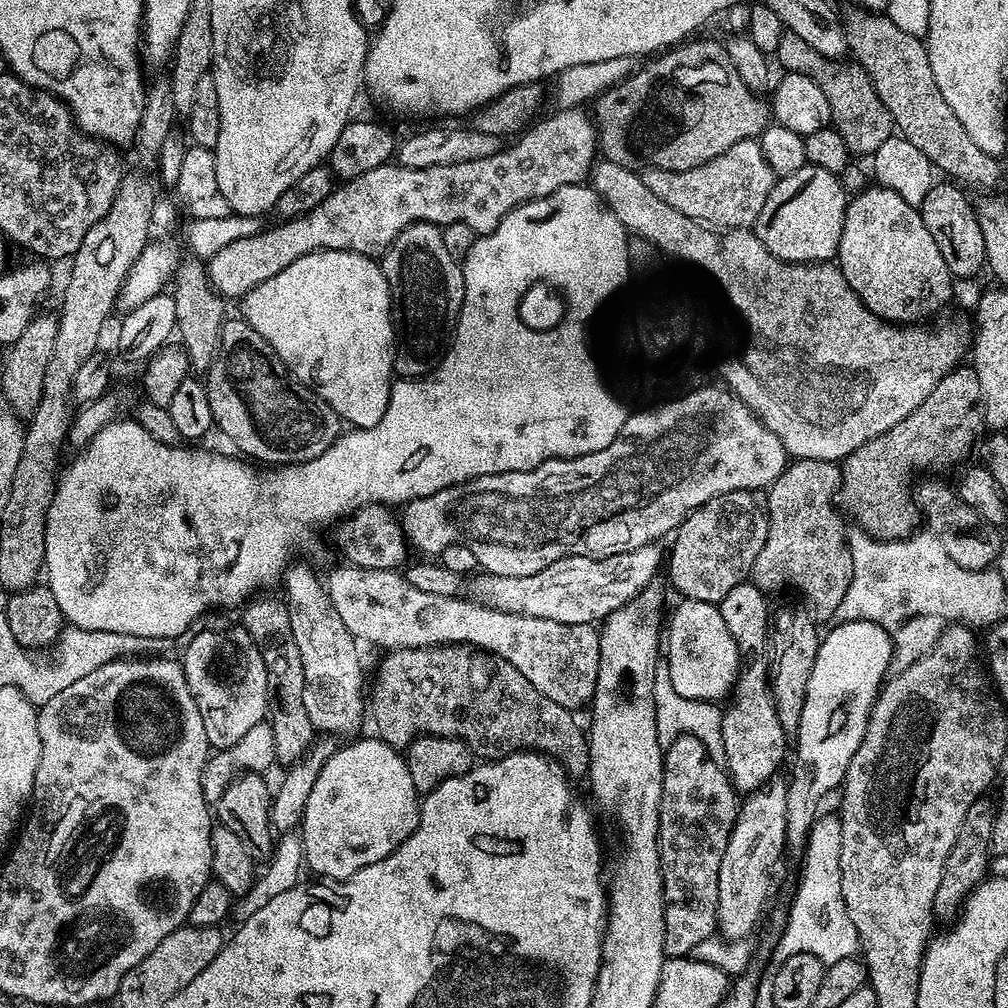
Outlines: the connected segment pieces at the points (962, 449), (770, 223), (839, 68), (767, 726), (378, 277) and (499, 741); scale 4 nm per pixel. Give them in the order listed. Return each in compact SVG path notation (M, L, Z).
M957 366L952 369L951 372L946 373L943 378L938 382L938 386L934 386L934 390L930 390L930 394L922 402L922 406L918 406L918 410L914 410L906 418L902 418L902 422L898 422L890 430L886 430L878 438L874 438L870 442L866 442L862 446L858 446L858 450L854 450L848 456L844 457L842 461L842 467L840 470L840 491L839 495L844 496L843 507L849 508L852 511L852 516L854 519L855 527L863 528L869 536L872 536L876 540L906 540L909 536L913 535L914 529L917 527L916 519L919 521L921 519L922 513L916 506L914 499L913 489L910 487L910 480L908 484L908 471L911 468L928 468L931 464L948 464L951 460L964 460L968 456L968 451L973 448L977 443L978 437L985 431L984 427L984 399L982 398L982 386L976 388L976 383L978 383L978 378L976 377L975 371L968 366Z
M809 163L794 174L779 177L754 225L762 246L785 264L835 261L850 199L849 193L844 193L844 184L840 180L843 179L837 173Z
M785 31L784 37L778 42L774 60L775 63L777 60L781 64L784 72L806 74L806 78L818 82L822 94L826 94L826 102L830 102L831 127L836 128L838 134L842 134L842 142L846 142L849 153L853 157L871 157L882 142L886 142L894 135L890 110L886 110L882 98L878 98L878 90L874 90L874 82L870 82L870 78L861 64L845 62L843 59L826 58L822 54L818 54L818 50L814 50L814 46L802 42L802 38L798 38L798 34L789 31Z
M745 582L734 586L717 605L719 613L722 615L722 620L728 631L730 631L730 636L734 638L742 657L741 672L736 679L730 696L730 701L732 700L732 702L728 708L725 707L721 715L722 746L724 747L723 763L726 765L726 771L732 781L732 787L740 794L754 792L773 779L777 775L776 767L779 766L780 759L784 756L786 733L778 720L774 697L769 685L770 662L768 654L766 658L766 636L768 628L770 632L770 622L768 626L768 604L766 600L768 600L767 595L759 587L751 582Z
M311 252L290 262L282 274L254 286L242 297L242 303L243 319L267 342L271 355L284 363L299 383L326 401L341 421L349 420L353 429L373 428L382 422L394 383L394 309L386 278L373 257L357 252Z
M445 644L438 648L397 648L389 651L388 656L380 664L380 669L376 672L376 682L372 688L372 720L376 723L375 735L397 750L407 749L408 745L417 736L452 736L456 740L461 740L473 754L480 758L499 758L508 756L512 752L527 750L539 752L553 760L568 773L569 777L583 777L588 771L588 738L583 727L576 725L576 720L571 711L563 708L558 702L546 698L532 685L532 683L522 675L514 666L510 666L499 656L491 655L474 648L469 648L462 644Z

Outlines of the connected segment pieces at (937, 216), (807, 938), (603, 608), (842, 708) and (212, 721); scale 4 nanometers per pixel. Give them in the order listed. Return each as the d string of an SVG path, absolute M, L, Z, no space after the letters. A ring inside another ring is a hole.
M933 183L926 198L919 206L922 222L926 222L926 230L934 237L942 259L952 271L953 277L972 276L981 267L985 267L986 242L982 234L982 226L976 217L976 204L968 201L969 193L959 183Z
M841 860L836 861L836 880L832 880L832 876L816 876L812 884L808 884L808 868L802 864L796 896L778 942L778 956L784 959L794 954L810 953L827 966L835 961L851 959L859 948L858 932L846 910L845 899L842 898ZM832 908L836 908L836 912L832 912ZM828 916L836 916L836 924L828 924Z
M655 543L638 546L634 550L626 550L622 554L613 556L567 556L550 566L546 570L538 570L538 574L525 576L503 576L493 572L477 571L471 577L471 599L486 608L502 610L506 614L522 614L534 618L546 618L550 622L563 624L592 624L603 622L608 615L630 602L649 584L657 579L656 571L662 568L662 552L656 549Z
M845 620L835 626L837 628L823 633L814 668L810 672L810 680L806 685L801 721L798 722L798 730L794 733L796 765L792 768L792 780L787 781L786 796L785 841L789 849L803 849L807 845L808 831L818 819L816 807L832 791L835 793L843 785L844 775L850 766L850 758L854 758L854 750L862 746L868 719L876 704L876 697L879 696L881 687L889 675L892 663L892 640L886 634L886 630L882 630L882 626L865 620Z
M242 626L221 632L200 632L184 648L182 665L190 694L197 703L206 738L213 749L234 746L246 730L265 721L268 711L266 666L262 654Z

